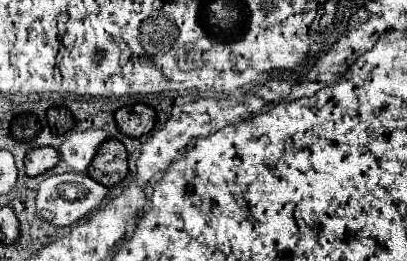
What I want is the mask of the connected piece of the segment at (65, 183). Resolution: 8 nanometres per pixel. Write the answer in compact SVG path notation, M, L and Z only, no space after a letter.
M64 173L64 175L54 175L44 179L38 185L38 195L36 195L36 209L38 213L54 223L54 225L72 225L80 219L84 219L90 211L94 211L102 199L108 195L108 189L100 183L96 183L92 177L82 175L82 173Z

